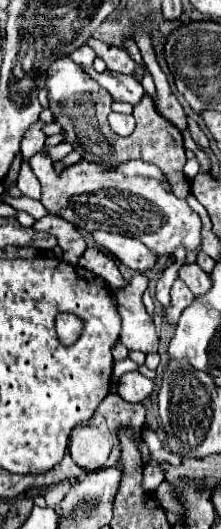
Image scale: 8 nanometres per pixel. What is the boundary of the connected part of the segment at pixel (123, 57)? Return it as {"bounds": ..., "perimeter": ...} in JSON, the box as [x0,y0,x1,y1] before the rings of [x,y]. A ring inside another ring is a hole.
{"bounds":[88,37,136,75],"perimeter":[[[94,37],[88,39],[88,45],[94,49],[94,53],[106,63],[106,67],[110,71],[116,71],[116,73],[124,73],[124,75],[134,75],[136,73],[136,63],[132,61],[132,57],[124,51],[124,49],[118,49],[118,47],[112,47],[112,45],[106,45]]]}

